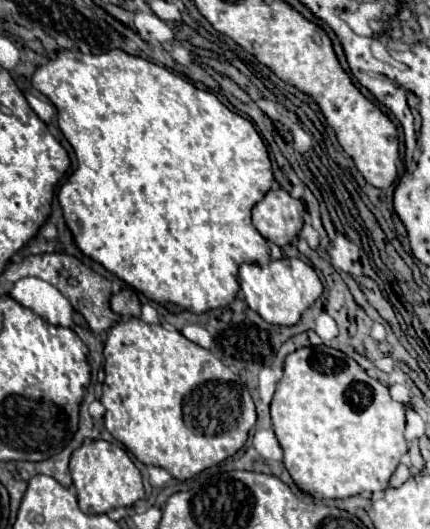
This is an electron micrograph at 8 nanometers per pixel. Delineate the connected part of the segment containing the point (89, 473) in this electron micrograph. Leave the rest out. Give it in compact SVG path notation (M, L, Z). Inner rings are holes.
M91 441L75 449L71 455L69 471L83 513L107 513L115 507L131 507L145 495L141 473L135 463L121 447L115 447L107 441Z

